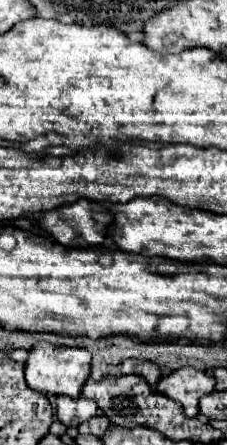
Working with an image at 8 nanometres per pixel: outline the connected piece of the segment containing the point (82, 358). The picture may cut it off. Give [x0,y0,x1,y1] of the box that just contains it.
[24,343,90,399]

